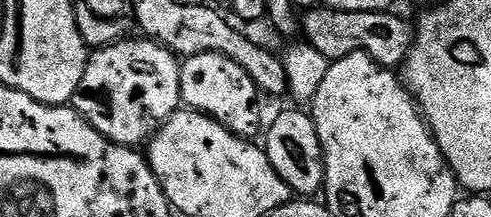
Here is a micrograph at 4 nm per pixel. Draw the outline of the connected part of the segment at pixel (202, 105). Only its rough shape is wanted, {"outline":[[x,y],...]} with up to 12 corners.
{"outline":[[227,55],[181,61],[181,100],[256,138],[257,84]]}

